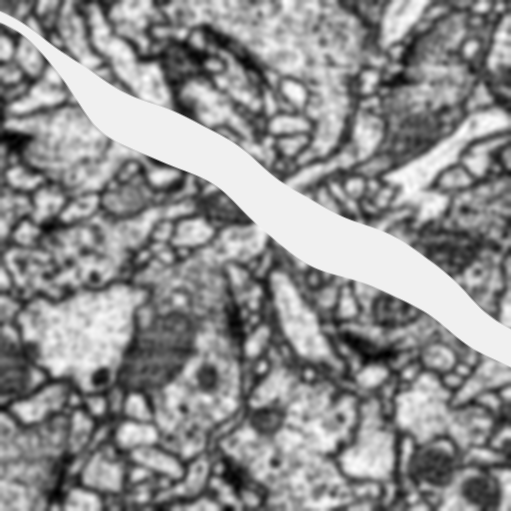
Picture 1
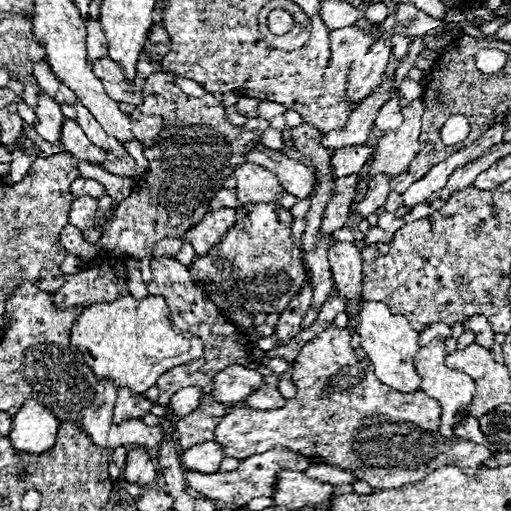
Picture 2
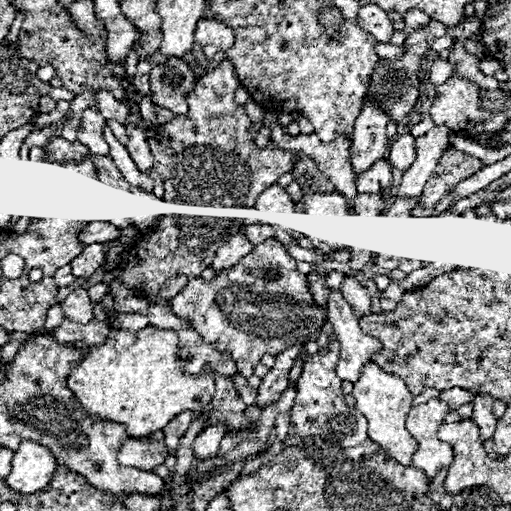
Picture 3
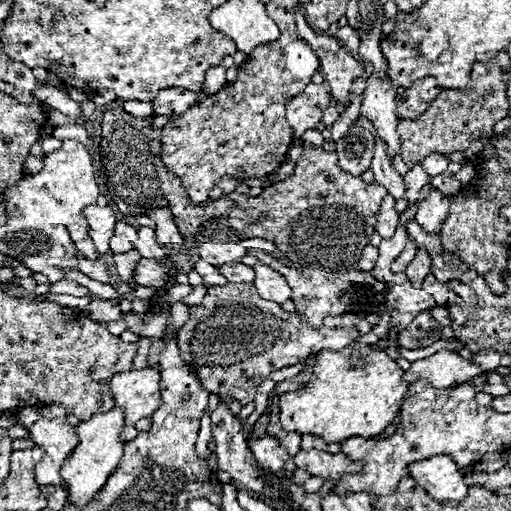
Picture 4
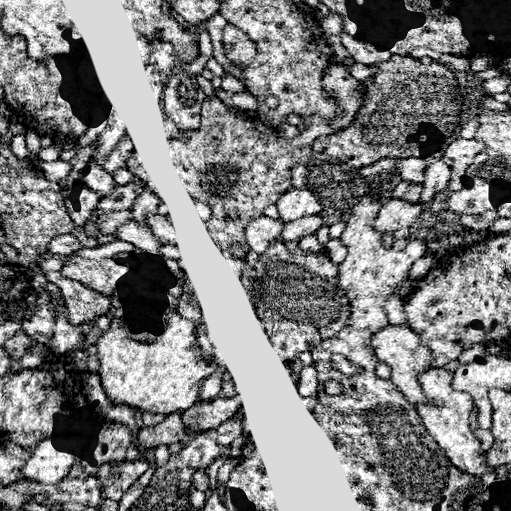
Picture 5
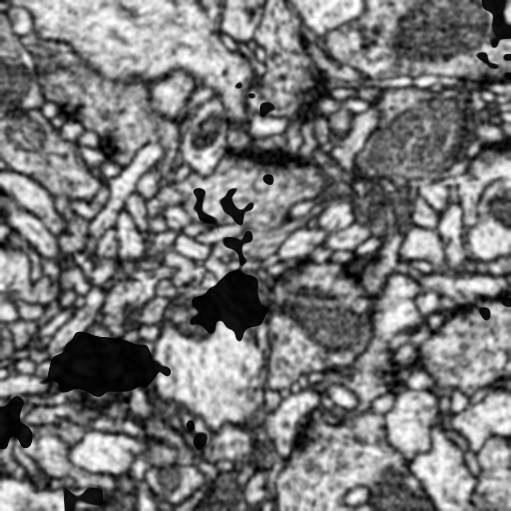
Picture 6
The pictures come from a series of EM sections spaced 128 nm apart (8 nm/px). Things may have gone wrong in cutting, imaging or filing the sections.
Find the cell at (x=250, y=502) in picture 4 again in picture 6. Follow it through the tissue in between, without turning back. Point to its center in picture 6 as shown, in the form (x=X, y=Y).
(x=256, y=491)

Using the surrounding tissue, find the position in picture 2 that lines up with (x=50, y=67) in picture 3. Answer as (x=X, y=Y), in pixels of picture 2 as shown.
(x=3, y=72)

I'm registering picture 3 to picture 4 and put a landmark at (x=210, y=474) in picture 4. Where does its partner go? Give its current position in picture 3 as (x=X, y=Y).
(x=285, y=442)

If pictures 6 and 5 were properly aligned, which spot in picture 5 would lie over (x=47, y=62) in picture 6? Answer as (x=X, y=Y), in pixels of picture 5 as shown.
(x=8, y=56)

